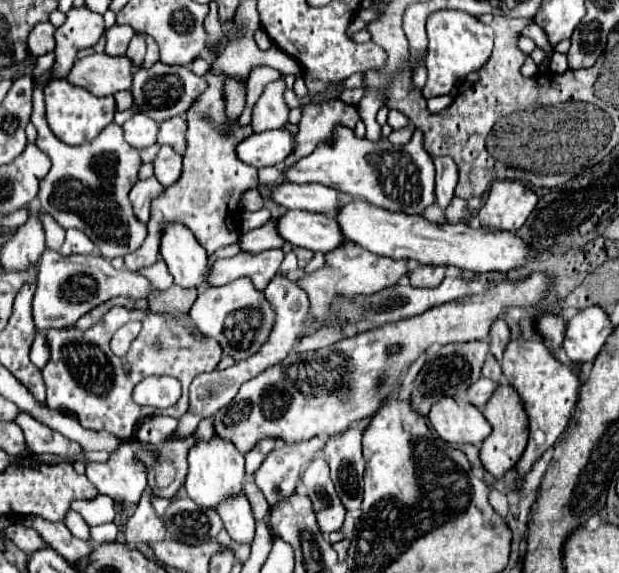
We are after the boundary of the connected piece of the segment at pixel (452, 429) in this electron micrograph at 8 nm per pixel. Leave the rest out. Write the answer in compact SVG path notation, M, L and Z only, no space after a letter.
M443 397L437 401L429 411L429 421L437 435L453 445L479 445L491 433L491 425L483 417L481 409L455 397Z

